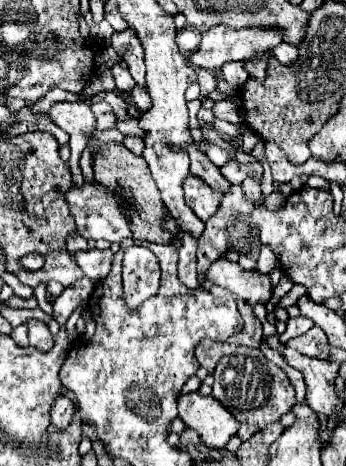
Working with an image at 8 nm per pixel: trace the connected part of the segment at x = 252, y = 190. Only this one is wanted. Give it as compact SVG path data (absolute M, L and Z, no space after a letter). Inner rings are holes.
M245 178L243 180L243 192L245 192L245 196L247 198L251 198L251 200L259 200L263 194L261 194L261 186L259 186L259 180L257 178Z

